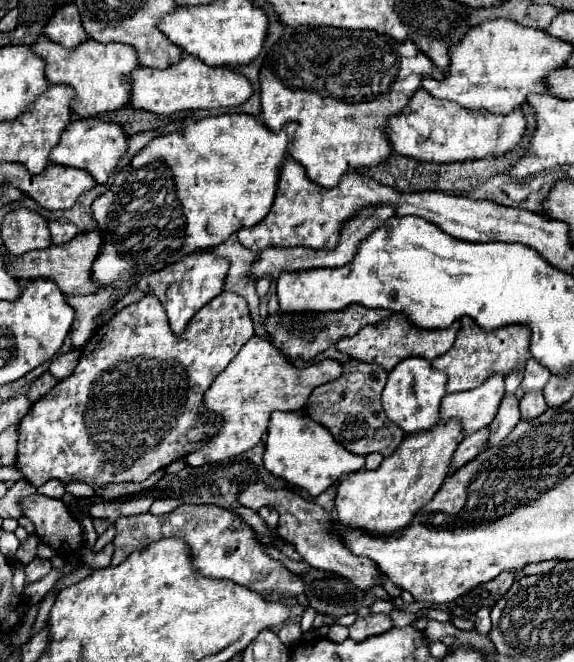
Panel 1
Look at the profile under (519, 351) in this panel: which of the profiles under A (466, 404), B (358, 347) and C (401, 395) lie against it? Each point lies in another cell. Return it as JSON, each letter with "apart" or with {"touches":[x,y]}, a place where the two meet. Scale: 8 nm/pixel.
{"A":{"touches":[476,386]},"B":{"touches":[451,346]},"C":{"touches":[442,372]}}

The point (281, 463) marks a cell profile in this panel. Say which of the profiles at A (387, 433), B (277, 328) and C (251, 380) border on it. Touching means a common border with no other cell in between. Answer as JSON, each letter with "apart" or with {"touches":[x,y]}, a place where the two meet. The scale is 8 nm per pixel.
{"A":{"touches":[332,435]},"B":"apart","C":{"touches":[278,410]}}

